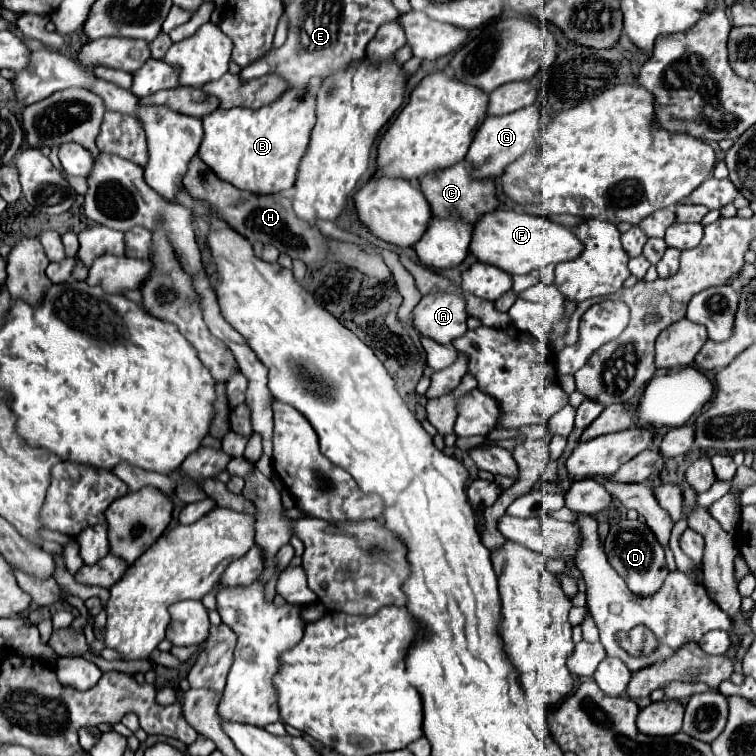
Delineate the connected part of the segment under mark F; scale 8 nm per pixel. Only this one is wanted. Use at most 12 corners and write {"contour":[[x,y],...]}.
{"contour":[[495,210],[471,252],[513,276],[585,250],[549,218]]}

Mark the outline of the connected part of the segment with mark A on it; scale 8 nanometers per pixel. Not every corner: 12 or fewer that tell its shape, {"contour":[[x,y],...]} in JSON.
{"contour":[[455,292],[421,298],[413,326],[439,344],[467,332],[465,298]]}

